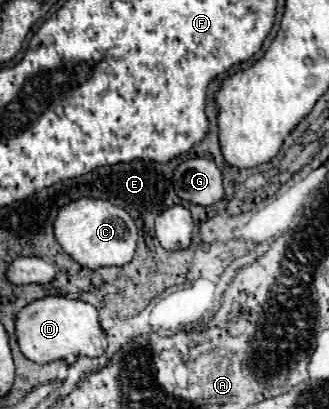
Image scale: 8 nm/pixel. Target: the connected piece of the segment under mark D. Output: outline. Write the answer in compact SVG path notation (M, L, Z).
M44 297L26 305L18 313L16 335L20 351L34 363L52 363L58 359L66 359L68 355L100 357L108 347L96 307L66 297Z

